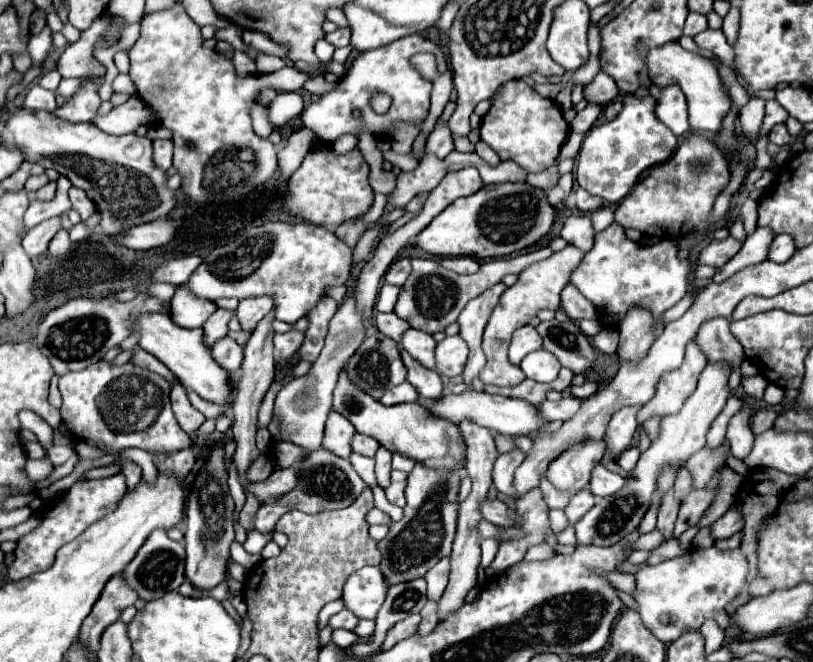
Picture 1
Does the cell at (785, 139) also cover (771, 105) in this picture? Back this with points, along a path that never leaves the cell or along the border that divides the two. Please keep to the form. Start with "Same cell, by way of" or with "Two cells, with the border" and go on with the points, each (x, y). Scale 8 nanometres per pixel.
Two cells, with the border (768, 135), (770, 133), (770, 130), (776, 127), (776, 124), (786, 123)

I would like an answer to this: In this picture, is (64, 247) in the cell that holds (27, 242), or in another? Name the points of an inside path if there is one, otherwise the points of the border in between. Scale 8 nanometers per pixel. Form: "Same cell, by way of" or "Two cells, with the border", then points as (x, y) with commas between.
Two cells, with the border (47, 254), (48, 246), (51, 239), (54, 236), (56, 236), (56, 234), (61, 229), (63, 229)

